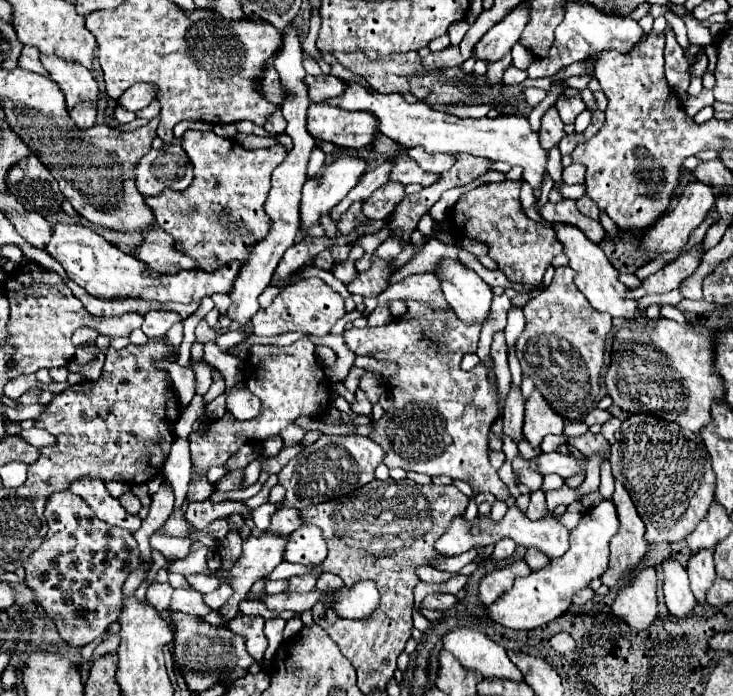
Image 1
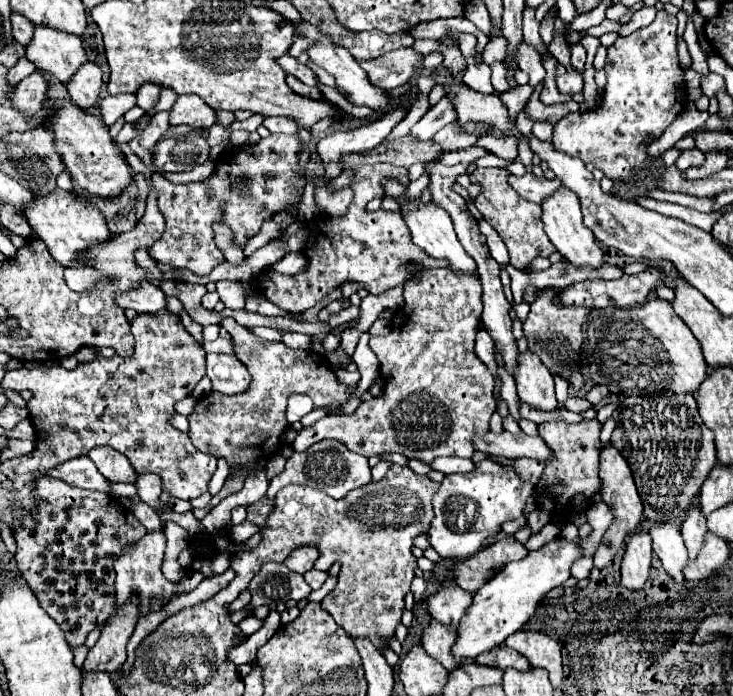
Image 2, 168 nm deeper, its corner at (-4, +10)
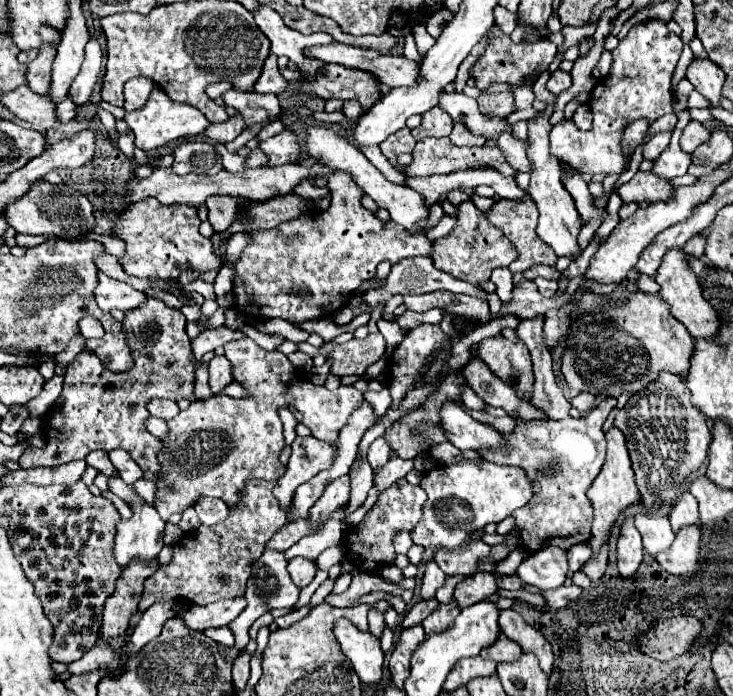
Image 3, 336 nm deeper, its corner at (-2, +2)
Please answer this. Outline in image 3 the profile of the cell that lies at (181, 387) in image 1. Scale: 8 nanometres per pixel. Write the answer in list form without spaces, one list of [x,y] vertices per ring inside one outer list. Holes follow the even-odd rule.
[[[215,356],[209,366],[209,388],[213,394],[223,392],[223,388],[227,388],[229,384],[233,384],[233,364],[225,358],[225,356]]]

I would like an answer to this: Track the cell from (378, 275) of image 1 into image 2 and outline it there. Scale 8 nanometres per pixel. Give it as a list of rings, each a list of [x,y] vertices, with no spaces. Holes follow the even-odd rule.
[[[373,164],[373,166],[355,166],[353,168],[353,202],[347,208],[347,212],[341,218],[315,218],[309,222],[311,236],[307,240],[307,246],[303,248],[303,254],[307,256],[309,264],[303,272],[295,276],[279,274],[273,270],[261,270],[257,274],[257,288],[259,292],[287,312],[305,312],[313,308],[325,294],[335,290],[339,282],[353,280],[363,284],[371,294],[381,294],[393,286],[405,284],[407,272],[405,264],[419,262],[423,268],[447,268],[443,260],[435,260],[427,256],[421,248],[415,248],[411,240],[411,232],[407,224],[403,224],[403,218],[399,212],[387,212],[387,210],[375,210],[369,212],[367,204],[375,196],[385,196],[381,180],[383,178],[397,178],[407,182],[407,168],[397,168],[389,164]]]

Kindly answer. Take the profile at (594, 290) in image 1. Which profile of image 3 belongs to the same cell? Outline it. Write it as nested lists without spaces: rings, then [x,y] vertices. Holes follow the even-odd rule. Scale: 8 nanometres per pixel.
[[[539,114],[537,118],[529,120],[529,142],[531,142],[529,158],[533,160],[533,172],[531,172],[531,182],[527,192],[539,210],[537,236],[545,244],[551,244],[557,256],[567,256],[571,260],[577,260],[581,256],[581,248],[577,244],[577,236],[581,232],[581,218],[573,204],[571,194],[565,190],[565,186],[559,180],[561,168],[559,168],[559,160],[549,152],[549,132],[551,132],[551,124],[547,116]]]

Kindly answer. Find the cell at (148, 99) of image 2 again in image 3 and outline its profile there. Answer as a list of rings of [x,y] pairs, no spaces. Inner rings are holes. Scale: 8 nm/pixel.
[[[133,78],[133,80],[129,80],[125,84],[125,110],[133,112],[133,110],[141,108],[149,100],[153,88],[155,88],[155,84],[149,78]]]

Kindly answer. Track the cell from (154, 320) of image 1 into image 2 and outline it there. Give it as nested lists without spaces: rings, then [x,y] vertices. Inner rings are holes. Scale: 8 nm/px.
[[[141,282],[135,288],[115,296],[115,302],[117,302],[117,306],[133,308],[135,312],[157,312],[157,310],[167,308],[163,290],[159,290],[157,286],[153,286],[149,282]]]

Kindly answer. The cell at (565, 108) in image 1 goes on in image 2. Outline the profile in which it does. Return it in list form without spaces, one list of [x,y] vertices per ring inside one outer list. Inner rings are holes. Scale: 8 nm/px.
[[[565,72],[565,74],[557,76],[557,86],[563,94],[583,92],[583,76],[577,72]]]

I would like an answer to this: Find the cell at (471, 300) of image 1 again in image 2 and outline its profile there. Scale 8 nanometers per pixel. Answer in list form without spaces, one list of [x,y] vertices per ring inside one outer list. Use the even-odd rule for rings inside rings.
[[[387,178],[383,184],[383,190],[385,190],[385,196],[393,198],[399,204],[401,216],[411,230],[413,242],[417,246],[421,246],[433,258],[447,258],[451,262],[451,270],[455,270],[455,272],[475,272],[477,270],[475,260],[471,256],[467,256],[467,252],[463,252],[463,248],[455,236],[451,216],[447,216],[447,212],[443,212],[443,208],[439,208],[435,202],[423,202],[421,196],[419,198],[407,198],[407,186],[409,184]]]

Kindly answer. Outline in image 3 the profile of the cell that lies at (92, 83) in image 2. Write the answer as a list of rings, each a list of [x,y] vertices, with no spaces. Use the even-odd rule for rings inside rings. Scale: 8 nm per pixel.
[[[91,38],[91,42],[85,46],[85,60],[81,64],[81,72],[75,76],[69,88],[69,94],[77,106],[85,106],[89,102],[99,72],[101,72],[101,48],[99,42]]]

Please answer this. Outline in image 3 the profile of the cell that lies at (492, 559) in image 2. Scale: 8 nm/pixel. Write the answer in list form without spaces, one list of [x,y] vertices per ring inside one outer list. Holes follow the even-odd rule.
[[[471,540],[461,552],[445,552],[437,550],[435,552],[435,562],[437,566],[447,574],[447,576],[469,576],[477,572],[479,560],[487,558],[491,554],[491,546],[487,546],[483,540]]]

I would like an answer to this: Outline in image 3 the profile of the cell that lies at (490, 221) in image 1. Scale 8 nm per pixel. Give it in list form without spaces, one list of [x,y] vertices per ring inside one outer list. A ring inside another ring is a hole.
[[[501,198],[501,200],[497,200],[497,202],[491,206],[491,210],[485,212],[485,218],[487,218],[493,226],[501,228],[501,232],[503,232],[503,234],[509,238],[509,242],[517,248],[519,256],[517,256],[517,260],[511,262],[511,266],[509,266],[509,270],[511,270],[513,274],[515,274],[515,272],[525,272],[525,270],[529,270],[529,268],[535,266],[535,264],[555,266],[557,256],[555,256],[553,248],[549,248],[549,246],[535,234],[537,208],[535,208],[535,204],[533,204],[531,198],[525,198],[525,200],[503,200],[503,198]]]

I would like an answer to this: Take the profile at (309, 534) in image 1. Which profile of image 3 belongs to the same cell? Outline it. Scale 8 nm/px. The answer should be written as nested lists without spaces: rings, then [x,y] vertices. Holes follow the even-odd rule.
[[[297,556],[297,558],[289,560],[287,570],[289,570],[291,580],[293,580],[299,588],[305,588],[305,586],[313,580],[313,576],[315,576],[315,572],[317,572],[317,566],[315,566],[311,560]]]

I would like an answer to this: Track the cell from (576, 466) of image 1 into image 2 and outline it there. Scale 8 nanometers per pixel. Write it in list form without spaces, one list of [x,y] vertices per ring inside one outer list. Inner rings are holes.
[[[487,432],[483,436],[475,436],[475,450],[485,454],[497,454],[505,458],[537,458],[541,462],[547,462],[551,458],[551,450],[539,436],[527,436],[527,434],[511,434],[511,432]]]

